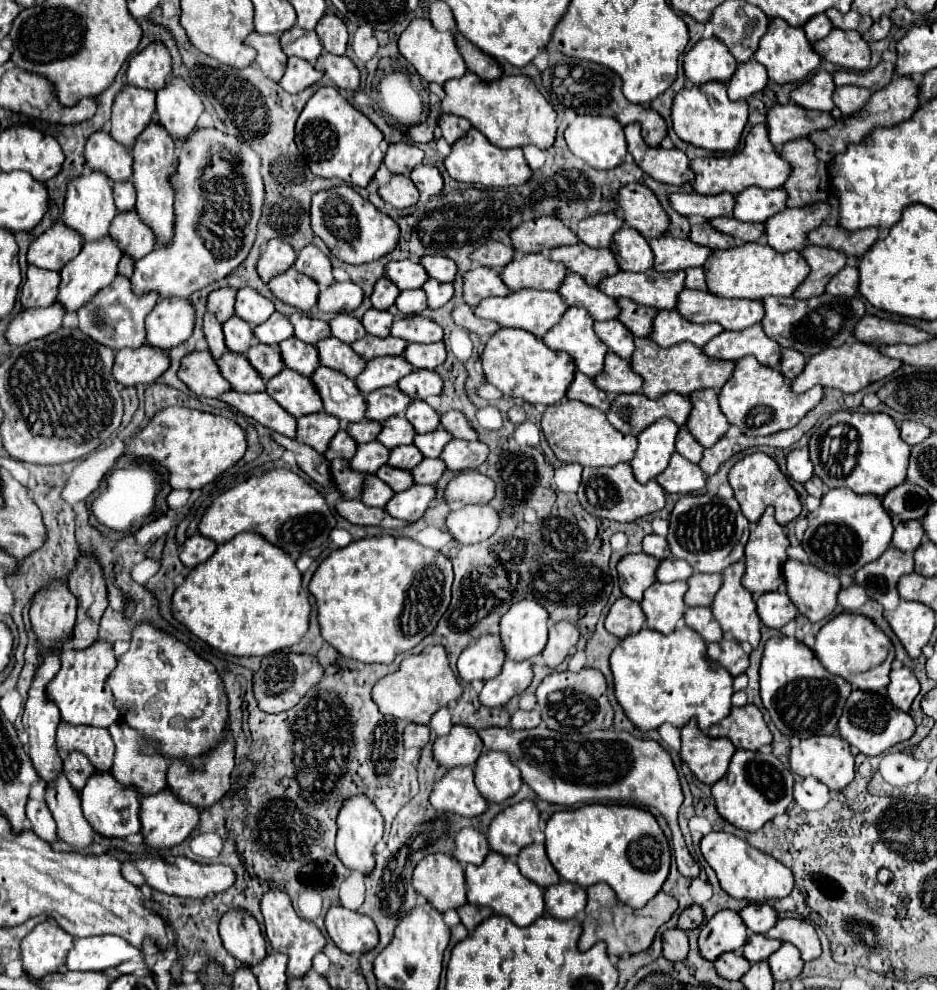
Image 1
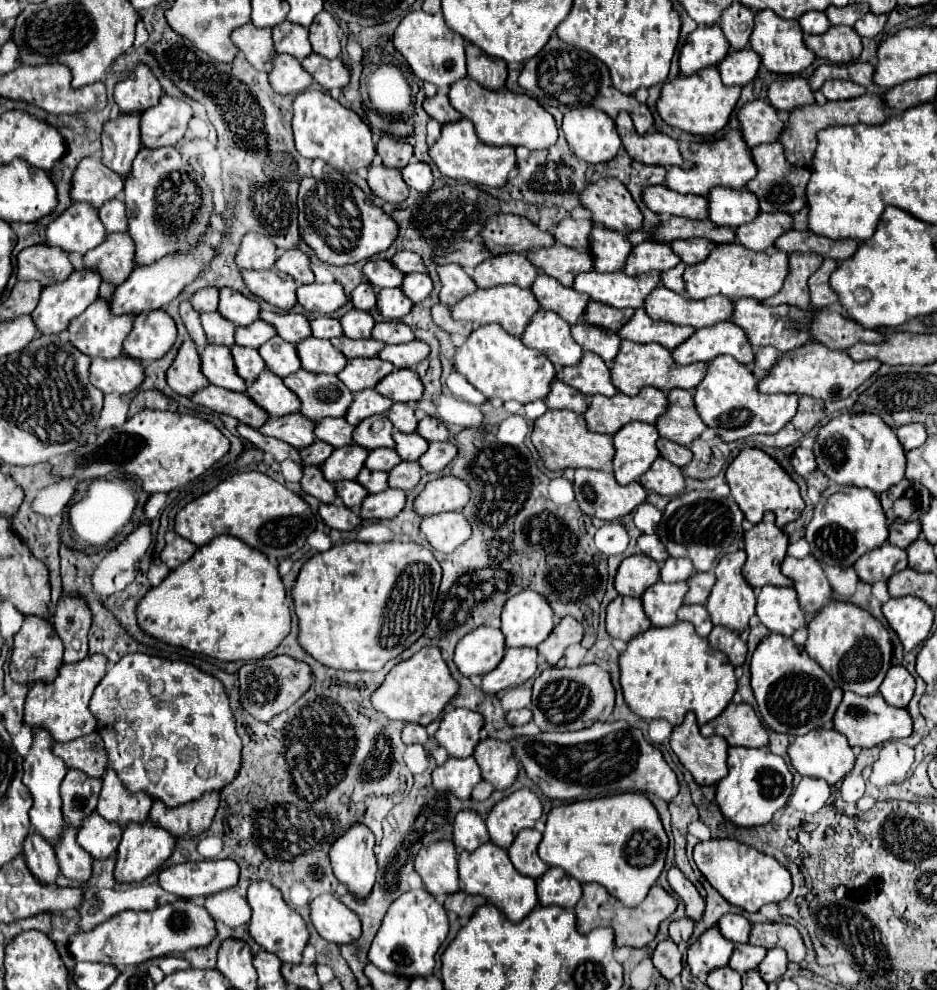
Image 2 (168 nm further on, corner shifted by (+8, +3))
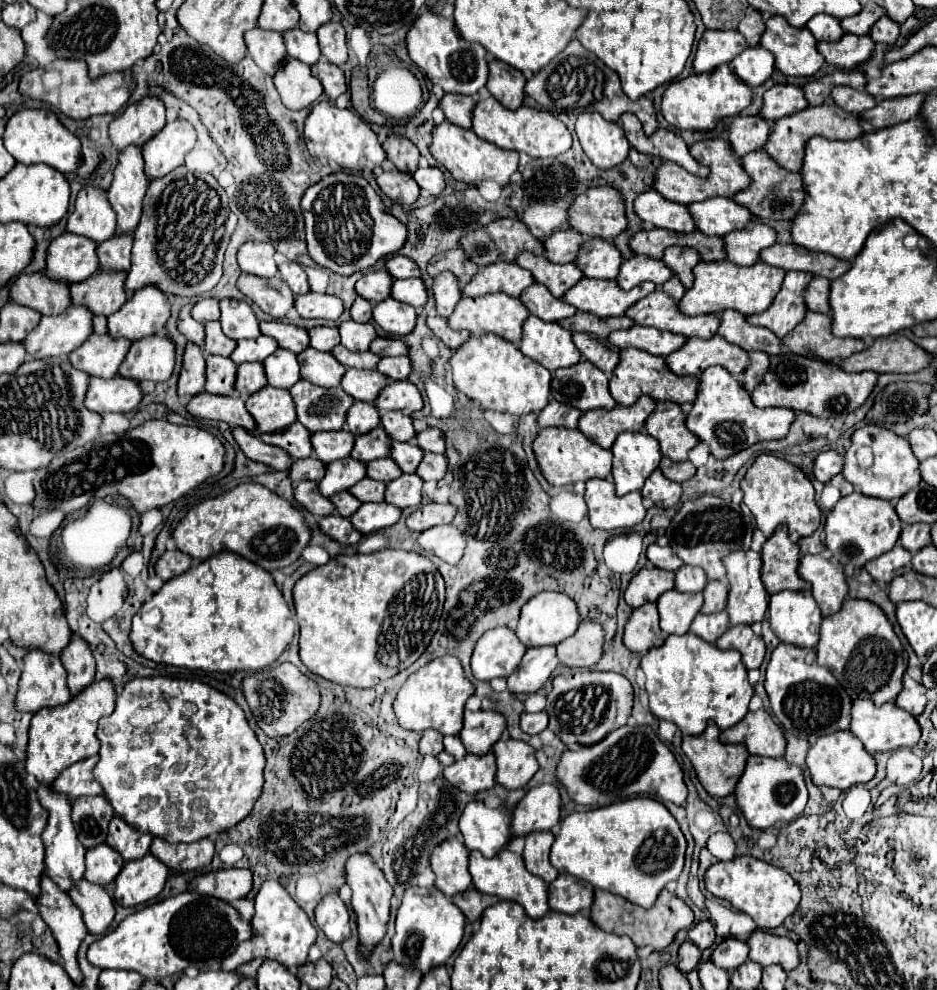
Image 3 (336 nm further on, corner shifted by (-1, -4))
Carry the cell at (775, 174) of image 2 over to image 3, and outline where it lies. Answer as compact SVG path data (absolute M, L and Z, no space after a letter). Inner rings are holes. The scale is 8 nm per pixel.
M753 151L745 155L741 165L749 173L751 185L735 195L735 201L739 205L747 205L751 213L763 221L793 221L797 213L801 213L805 195L803 195L803 179L799 173L791 173L785 171L783 167L777 167L777 163L773 163L773 159L765 155L765 151Z

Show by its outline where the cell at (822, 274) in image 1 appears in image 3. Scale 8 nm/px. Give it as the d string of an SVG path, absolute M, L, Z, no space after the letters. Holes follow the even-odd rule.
M787 271L783 287L775 297L773 305L761 315L749 315L749 323L759 327L769 327L777 337L785 337L793 331L799 321L805 317L807 307L803 301L803 287L809 285L813 275L805 275L803 271Z

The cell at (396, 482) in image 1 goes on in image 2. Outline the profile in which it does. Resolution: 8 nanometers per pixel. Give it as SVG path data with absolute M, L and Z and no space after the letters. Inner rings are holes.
M364 468L358 474L356 482L362 484L368 490L368 494L376 494L376 492L382 492L382 490L388 488L388 474L384 474L384 472L372 472L372 470Z

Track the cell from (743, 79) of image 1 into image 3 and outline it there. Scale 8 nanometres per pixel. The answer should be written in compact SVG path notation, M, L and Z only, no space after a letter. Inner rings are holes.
M747 47L743 53L739 53L731 63L731 71L749 87L759 87L761 83L765 83L775 65L773 65L773 55L763 49L763 47Z

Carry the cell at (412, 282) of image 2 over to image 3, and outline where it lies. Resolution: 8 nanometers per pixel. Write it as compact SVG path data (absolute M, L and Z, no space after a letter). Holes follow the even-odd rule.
M403 279L403 281L395 281L393 283L393 289L391 289L391 295L393 299L397 301L403 301L403 303L409 303L413 307L425 307L427 299L429 299L429 293L425 289L425 283L423 279Z

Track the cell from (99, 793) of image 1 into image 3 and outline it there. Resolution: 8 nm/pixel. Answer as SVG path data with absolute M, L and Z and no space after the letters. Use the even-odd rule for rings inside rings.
M101 843L101 847L87 849L85 855L85 879L97 885L105 885L107 881L113 881L117 873L123 867L121 855L113 851L107 843Z

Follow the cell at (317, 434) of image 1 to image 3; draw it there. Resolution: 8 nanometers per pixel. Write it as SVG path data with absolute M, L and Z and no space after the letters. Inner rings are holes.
M297 421L293 425L289 425L287 429L263 433L261 439L265 443L271 443L271 445L285 449L293 459L305 459L313 453L313 445L309 443L311 433L305 431L305 427L301 427L301 423L297 423Z

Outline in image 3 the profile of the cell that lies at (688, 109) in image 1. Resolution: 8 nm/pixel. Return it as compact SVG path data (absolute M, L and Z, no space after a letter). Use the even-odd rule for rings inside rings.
M721 65L711 73L697 73L685 79L673 81L661 101L661 113L665 121L681 131L713 131L725 117L733 117L751 103L751 89L739 81L729 65Z

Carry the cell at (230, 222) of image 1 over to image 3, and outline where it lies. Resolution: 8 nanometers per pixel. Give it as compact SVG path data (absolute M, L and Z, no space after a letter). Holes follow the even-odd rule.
M157 285L135 291L133 297L109 317L109 335L139 341L147 335L161 333L171 315L169 297Z

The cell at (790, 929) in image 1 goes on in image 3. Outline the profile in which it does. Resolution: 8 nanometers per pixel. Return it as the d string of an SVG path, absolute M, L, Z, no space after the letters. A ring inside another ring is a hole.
M757 929L747 943L751 947L749 959L761 963L763 967L777 963L777 965L783 965L785 971L793 971L801 963L797 943L789 937L781 937L781 935L773 935Z

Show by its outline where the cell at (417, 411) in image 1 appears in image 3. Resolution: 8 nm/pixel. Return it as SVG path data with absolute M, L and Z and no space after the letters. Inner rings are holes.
M383 411L381 413L381 425L391 435L391 439L415 443L417 433L413 429L413 421L411 421L409 413L405 413L405 411L387 411L385 413Z

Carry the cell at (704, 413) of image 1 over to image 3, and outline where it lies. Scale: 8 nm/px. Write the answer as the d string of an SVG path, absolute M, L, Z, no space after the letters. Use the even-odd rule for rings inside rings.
M673 401L657 403L657 409L645 423L645 431L659 441L661 453L673 461L685 461L687 453L699 443L685 427L685 413L681 405Z

